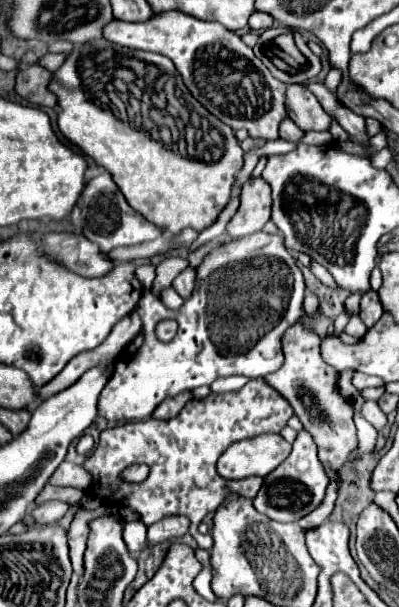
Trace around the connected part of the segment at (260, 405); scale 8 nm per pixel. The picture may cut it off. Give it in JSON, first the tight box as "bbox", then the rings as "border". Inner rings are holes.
{"bbox":[83,380,293,550],"border":[[[249,380],[241,390],[227,394],[209,394],[203,400],[193,398],[181,410],[179,416],[169,420],[149,418],[145,422],[127,422],[109,430],[103,430],[93,454],[85,458],[83,468],[91,474],[91,486],[87,494],[99,498],[103,506],[131,506],[145,526],[171,516],[183,514],[189,518],[191,536],[203,550],[211,550],[213,540],[209,534],[199,534],[201,520],[215,512],[227,494],[239,494],[255,498],[263,478],[251,476],[245,480],[225,480],[217,474],[219,456],[233,444],[245,438],[259,436],[263,432],[281,432],[287,420],[293,416],[293,408],[277,390],[265,384],[265,380]],[[133,464],[147,464],[149,478],[143,482],[125,482],[121,472]]]}

